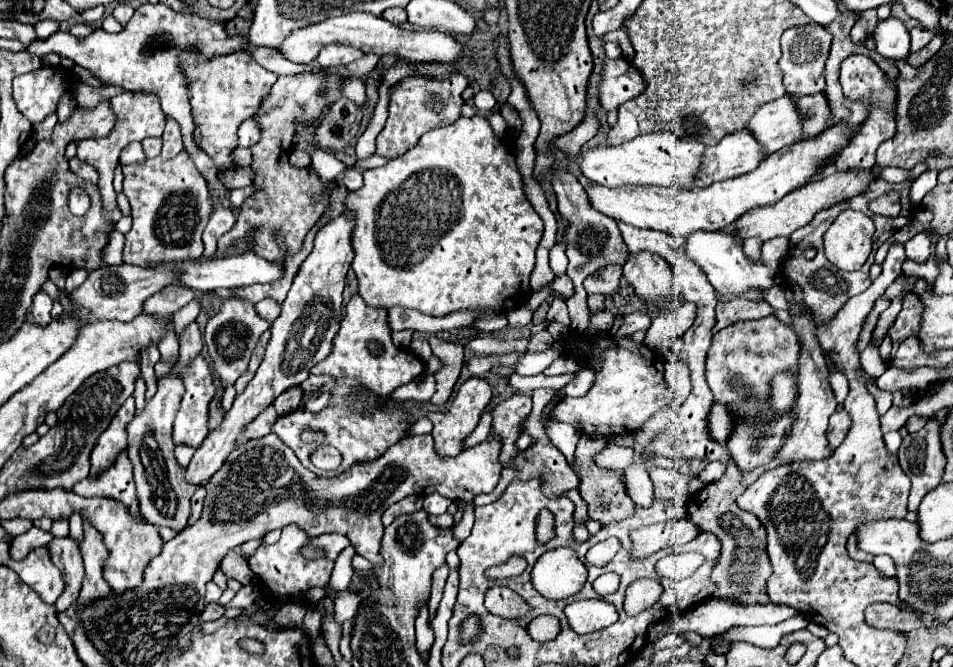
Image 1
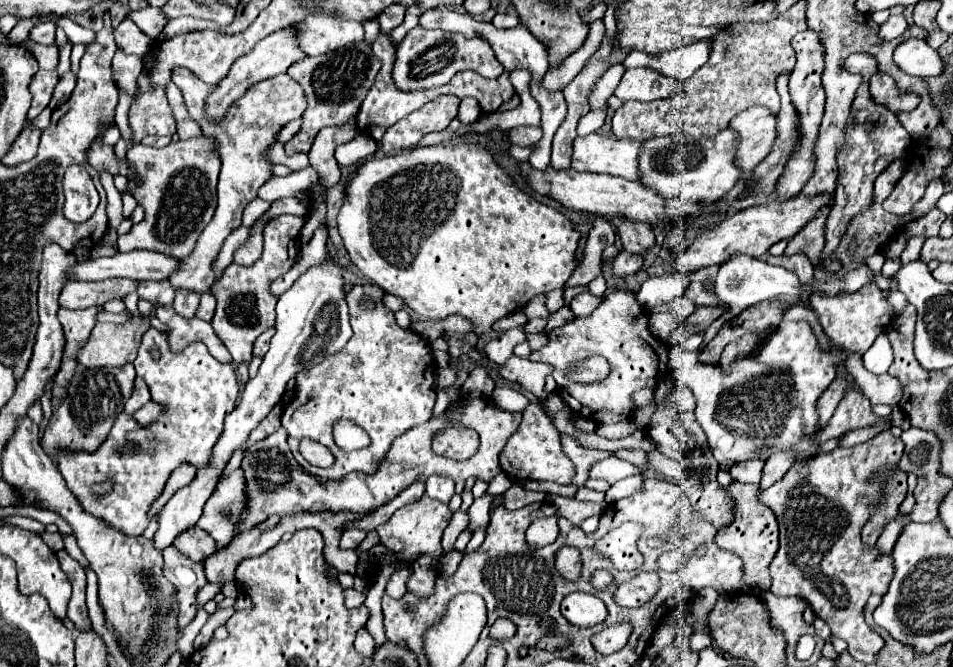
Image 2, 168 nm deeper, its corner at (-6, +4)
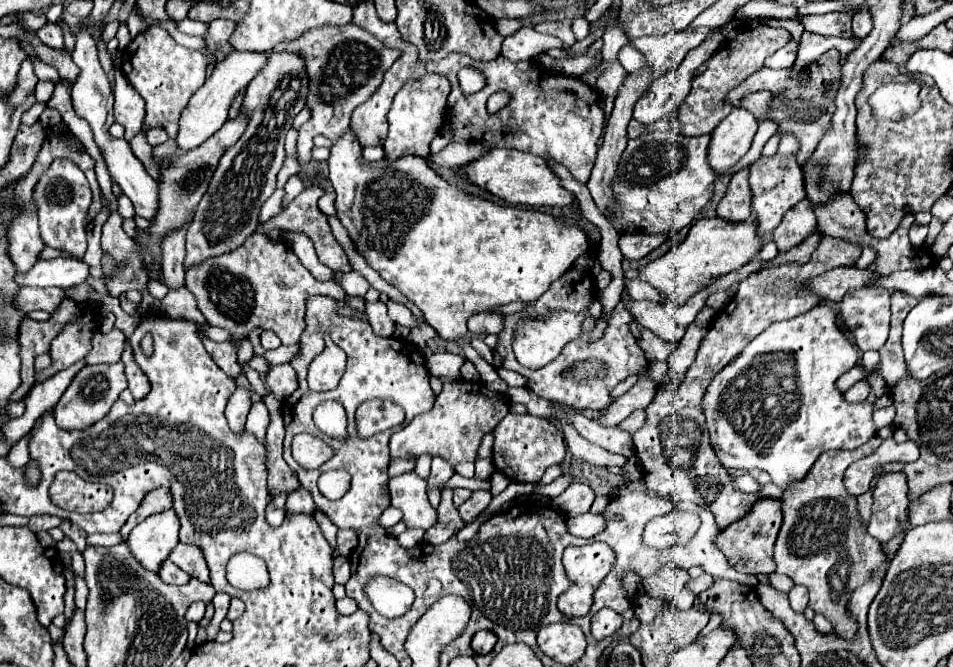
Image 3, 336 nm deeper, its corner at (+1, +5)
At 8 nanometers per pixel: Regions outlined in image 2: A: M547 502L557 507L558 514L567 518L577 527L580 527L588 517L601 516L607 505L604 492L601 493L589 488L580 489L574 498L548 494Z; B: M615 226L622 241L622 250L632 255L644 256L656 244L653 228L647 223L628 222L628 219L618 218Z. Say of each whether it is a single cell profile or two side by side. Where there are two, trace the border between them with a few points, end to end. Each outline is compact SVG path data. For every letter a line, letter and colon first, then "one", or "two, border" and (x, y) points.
A: two, border (574, 498), (590, 501), (605, 504)
B: one

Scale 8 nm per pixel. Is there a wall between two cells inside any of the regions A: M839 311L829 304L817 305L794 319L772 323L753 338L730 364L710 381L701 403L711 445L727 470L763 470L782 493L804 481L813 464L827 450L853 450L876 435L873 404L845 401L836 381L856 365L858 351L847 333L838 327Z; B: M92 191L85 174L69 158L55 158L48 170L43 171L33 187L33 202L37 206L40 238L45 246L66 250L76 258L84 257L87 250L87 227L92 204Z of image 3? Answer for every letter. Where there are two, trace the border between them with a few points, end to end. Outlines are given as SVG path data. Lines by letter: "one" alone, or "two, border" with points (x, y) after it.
A: one
B: one

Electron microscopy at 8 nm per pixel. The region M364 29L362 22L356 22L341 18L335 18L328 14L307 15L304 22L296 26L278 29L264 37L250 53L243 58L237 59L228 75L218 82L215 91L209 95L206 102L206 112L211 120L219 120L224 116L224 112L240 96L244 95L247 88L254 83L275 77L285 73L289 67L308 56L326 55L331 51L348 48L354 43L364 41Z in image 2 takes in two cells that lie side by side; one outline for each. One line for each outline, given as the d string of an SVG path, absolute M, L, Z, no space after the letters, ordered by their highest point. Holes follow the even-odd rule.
M328 14L307 15L304 22L296 24L296 28L299 32L299 47L308 56L326 55L364 41L362 22Z
M296 26L278 29L256 43L255 48L250 53L237 59L234 66L231 66L231 70L228 71L228 75L218 82L215 91L207 98L206 112L208 118L214 121L219 120L224 116L226 109L240 96L243 96L251 85L285 73L289 67L294 66L298 61L308 58L307 52L302 51L298 42L299 32Z

